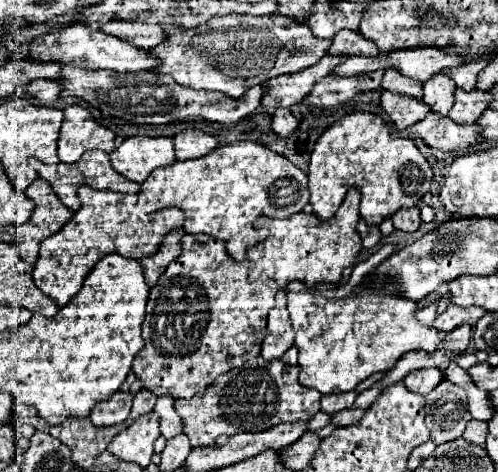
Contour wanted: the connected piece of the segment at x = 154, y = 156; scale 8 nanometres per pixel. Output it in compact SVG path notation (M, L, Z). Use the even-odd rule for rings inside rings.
M134 136L126 138L112 154L110 162L116 172L132 182L142 184L152 170L176 162L172 138Z

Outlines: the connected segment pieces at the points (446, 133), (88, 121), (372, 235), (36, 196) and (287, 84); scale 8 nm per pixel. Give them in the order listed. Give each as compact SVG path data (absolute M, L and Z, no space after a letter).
M430 112L426 116L426 120L408 128L408 132L418 134L424 140L424 144L438 148L438 150L446 150L446 152L466 150L466 148L478 144L482 138L480 136L482 128L478 124L474 124L474 126L456 124L450 118L438 116L438 112Z
M70 106L64 110L64 122L58 138L58 156L62 162L78 162L84 152L94 148L112 152L116 148L114 140L114 132L100 126L86 108Z
M360 220L356 230L358 230L360 238L362 238L362 248L374 248L382 240L380 228L378 226L368 226L364 220Z
M38 178L26 188L26 196L36 204L36 210L24 226L16 228L14 232L14 244L20 236L20 258L28 264L34 264L38 260L38 248L40 242L52 234L56 234L72 216L74 212L68 210L60 198L54 194L52 186Z
M324 56L314 68L306 68L306 72L298 72L294 76L276 76L264 84L262 106L266 108L290 108L292 104L302 102L310 88L334 68L334 64L342 62L346 56Z

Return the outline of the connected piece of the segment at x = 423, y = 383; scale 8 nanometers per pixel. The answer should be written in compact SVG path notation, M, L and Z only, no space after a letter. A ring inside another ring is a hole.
M420 368L420 370L412 370L406 378L404 378L404 384L410 392L416 392L416 394L428 394L432 392L440 382L442 382L442 372L438 368Z

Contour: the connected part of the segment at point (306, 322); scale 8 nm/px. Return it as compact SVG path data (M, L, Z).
M364 288L362 294L354 294L336 302L322 302L312 292L288 292L288 310L292 318L292 326L296 330L296 348L300 352L300 384L308 388L316 388L320 394L336 394L354 390L362 380L376 372L384 372L394 368L394 364L412 350L434 352L438 348L440 338L438 330L432 326L436 318L436 306L430 304L426 308L418 308L416 302L406 300L390 290L374 290Z

